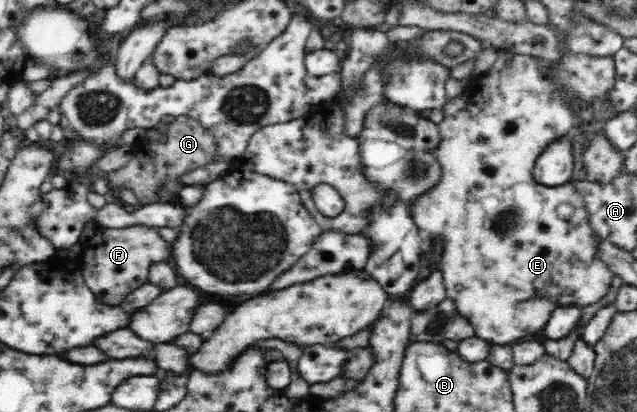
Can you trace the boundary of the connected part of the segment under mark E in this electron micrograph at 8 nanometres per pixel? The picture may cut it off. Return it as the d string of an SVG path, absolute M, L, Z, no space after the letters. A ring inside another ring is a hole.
M499 50L498 58L494 65L485 73L476 78L476 86L473 86L480 92L480 96L488 98L486 106L456 106L456 97L448 98L442 108L444 114L443 120L438 123L440 146L436 150L431 150L435 162L439 164L439 177L437 181L423 193L418 193L407 206L407 212L411 216L412 222L418 225L418 228L429 236L435 237L435 242L442 244L442 254L440 254L440 272L443 275L443 283L446 286L447 299L450 299L455 306L455 312L467 320L467 323L474 328L475 336L480 339L489 341L494 345L511 346L518 340L524 340L527 336L532 336L538 331L543 330L547 321L552 315L552 311L566 304L574 304L579 307L588 306L600 302L608 294L612 287L613 273L607 268L607 265L597 256L596 244L601 238L592 231L592 225L588 221L588 211L582 195L576 191L574 183L568 184L562 190L549 188L536 182L532 170L536 159L545 151L550 143L556 142L570 134L574 126L574 118L570 110L566 108L564 96L558 90L558 84L544 80L538 62L530 56L511 53L506 50ZM566 204L574 210L572 220L562 220L558 214L558 208Z

